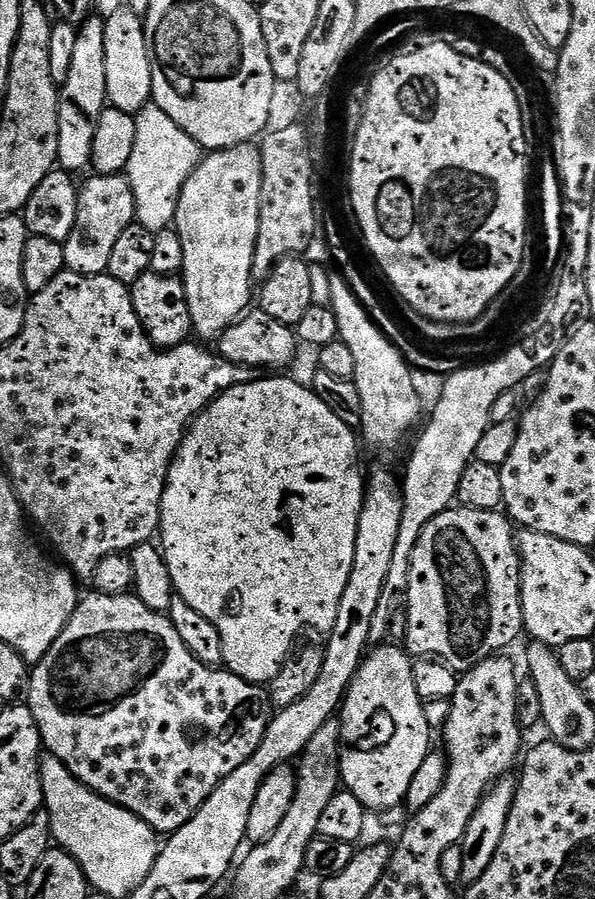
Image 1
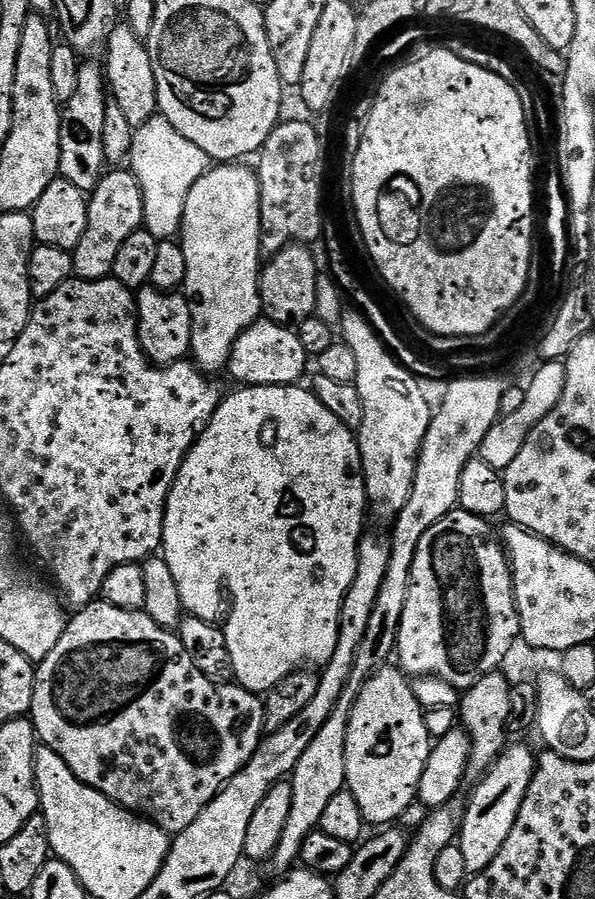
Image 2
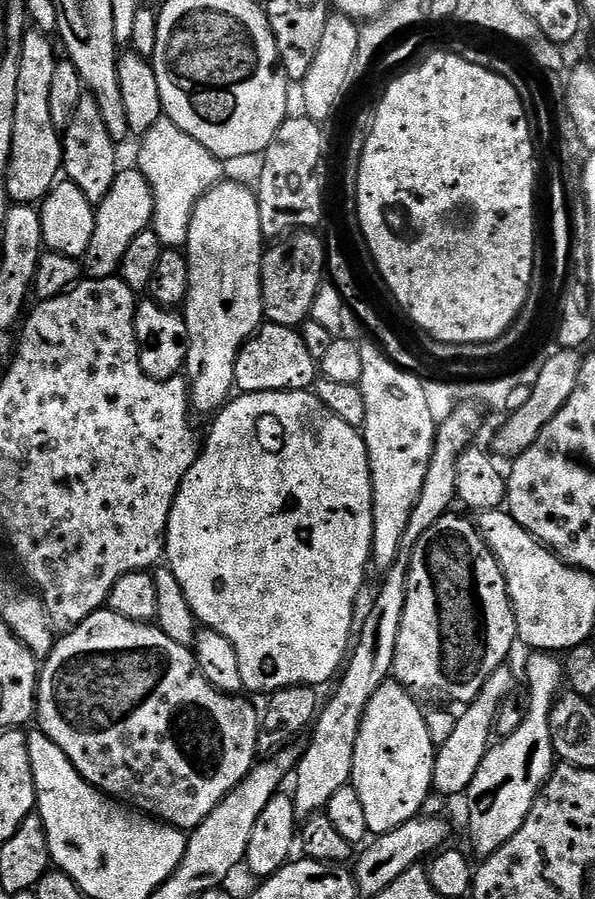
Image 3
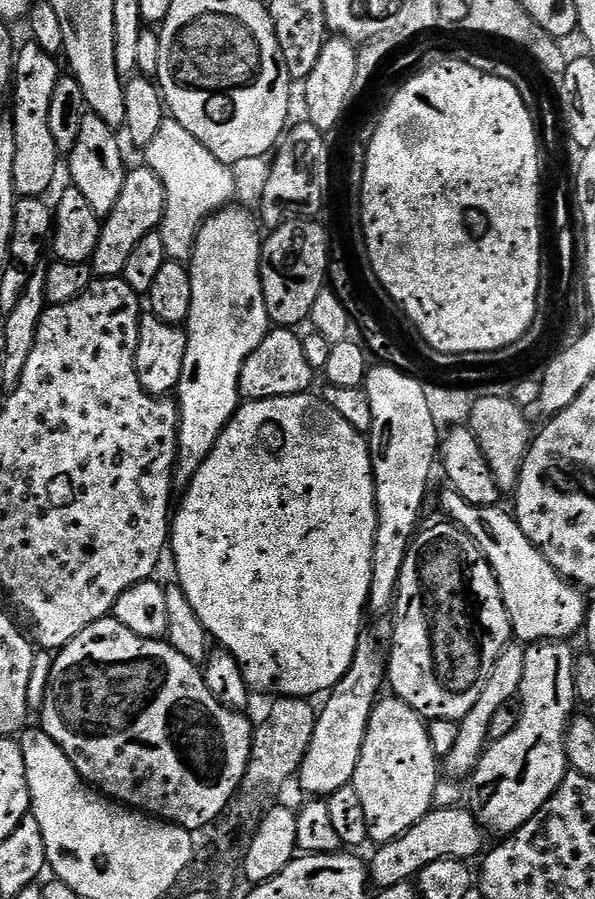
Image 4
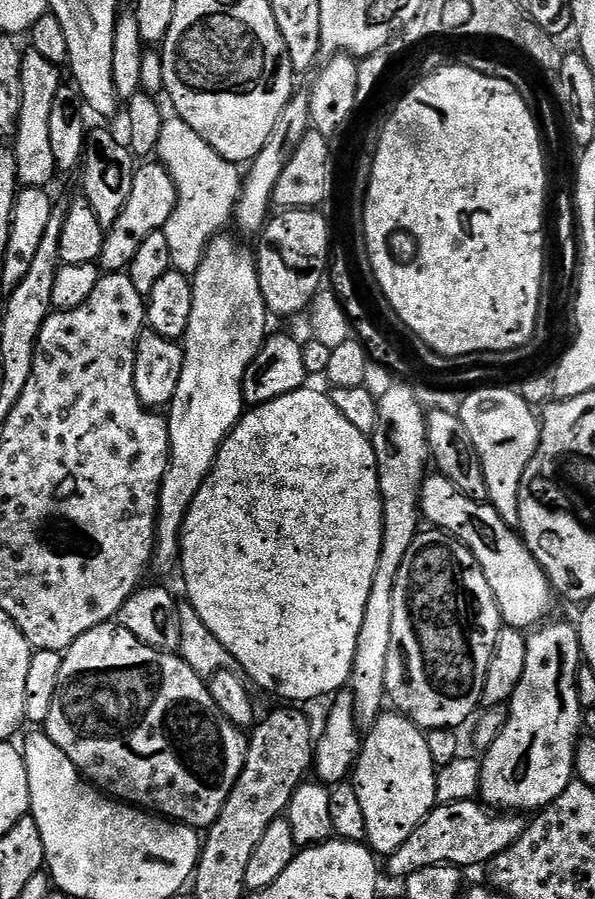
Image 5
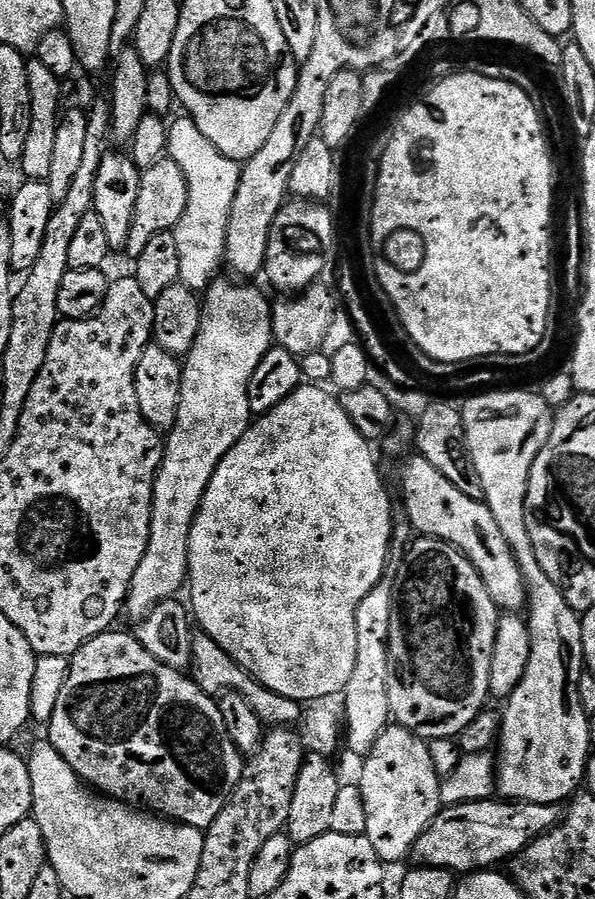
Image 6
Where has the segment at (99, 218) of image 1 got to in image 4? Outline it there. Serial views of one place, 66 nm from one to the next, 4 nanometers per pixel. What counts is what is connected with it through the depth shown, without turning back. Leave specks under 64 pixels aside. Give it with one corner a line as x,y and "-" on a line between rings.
140,166
127,173
122,182
122,192
118,194
118,200
114,202
114,208
103,217
100,225
100,237
98,246
94,250
90,267
93,277
96,278
120,278
123,277
126,258
130,258
134,246
146,238
146,234
159,229
164,217
166,206
166,194
158,174
147,166

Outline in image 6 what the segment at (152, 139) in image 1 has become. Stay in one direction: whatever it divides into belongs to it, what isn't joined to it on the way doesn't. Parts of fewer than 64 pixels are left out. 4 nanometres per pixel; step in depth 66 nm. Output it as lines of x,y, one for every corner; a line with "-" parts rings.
180,114
168,126
168,154
167,159
178,162
182,174
186,174
186,214
172,229
174,242
178,245
179,283
200,294
212,283
216,272
224,264
224,247
226,246
226,230
230,218
230,206
234,206
234,194
238,194
238,182
242,171
241,161
226,158
198,130
192,117

